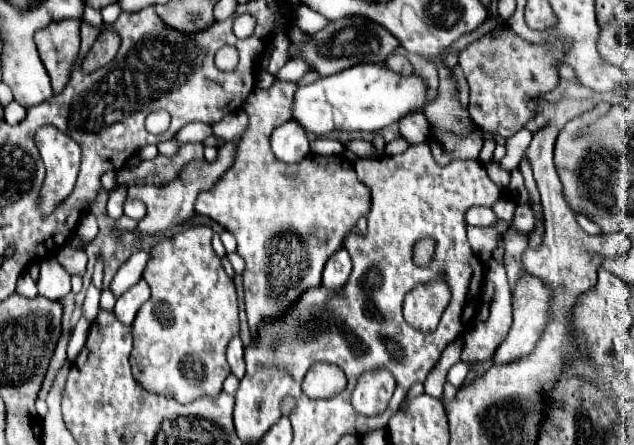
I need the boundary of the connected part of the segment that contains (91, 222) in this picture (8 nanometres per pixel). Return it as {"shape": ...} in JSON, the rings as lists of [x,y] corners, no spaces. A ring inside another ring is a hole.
{"shape":[[[86,211],[86,213],[82,215],[76,233],[78,233],[78,235],[82,237],[82,241],[86,241],[86,243],[90,243],[90,241],[96,237],[96,233],[98,233],[98,223],[96,223],[96,215],[94,215],[92,211]]]}

